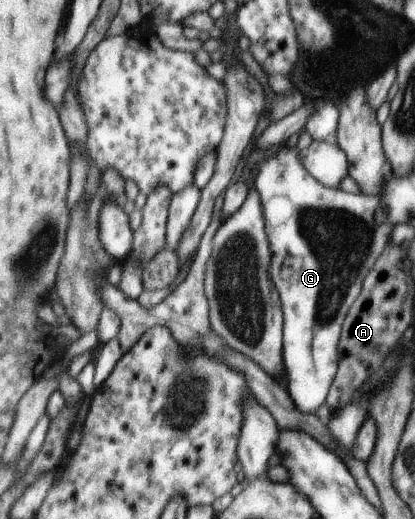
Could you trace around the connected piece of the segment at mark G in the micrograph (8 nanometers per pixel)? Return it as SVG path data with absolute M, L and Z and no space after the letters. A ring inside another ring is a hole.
M283 144L274 152L274 155L255 165L258 165L258 173L253 185L258 190L264 204L266 229L272 243L272 279L273 282L276 282L277 294L279 295L281 308L283 308L283 368L289 370L287 392L289 392L289 396L291 396L291 400L293 400L293 404L299 412L313 412L315 408L319 408L323 404L323 400L327 396L327 390L330 389L331 380L333 380L333 376L336 376L335 362L338 361L336 351L338 350L340 330L343 328L344 318L347 316L353 301L359 296L360 290L363 288L364 278L368 276L369 270L372 269L377 257L380 256L384 246L387 245L393 225L386 220L387 215L381 206L379 195L367 196L363 193L354 195L323 186L304 169L302 162L297 162L297 149L295 147L288 147Z

